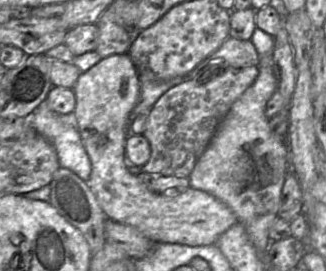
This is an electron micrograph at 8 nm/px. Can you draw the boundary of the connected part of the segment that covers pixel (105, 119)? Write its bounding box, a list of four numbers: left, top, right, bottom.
[73,53,238,246]

